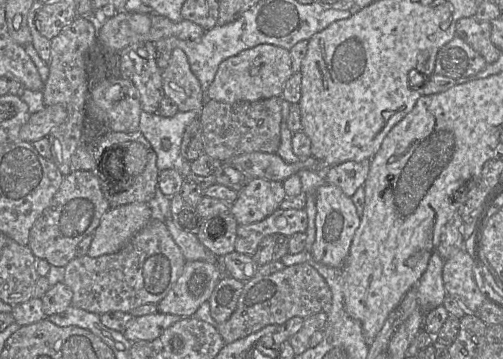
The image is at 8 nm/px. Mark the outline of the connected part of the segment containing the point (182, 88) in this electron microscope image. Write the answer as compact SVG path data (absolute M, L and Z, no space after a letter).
M182 49L172 50L169 65L162 71L162 81L165 96L175 102L179 111L201 110L205 103L205 94Z

